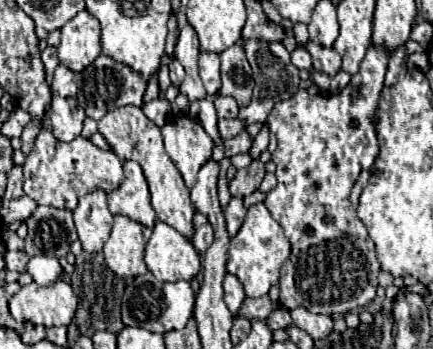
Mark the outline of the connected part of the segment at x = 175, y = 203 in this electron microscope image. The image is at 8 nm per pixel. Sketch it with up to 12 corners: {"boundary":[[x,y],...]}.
{"boundary":[[128,105],[98,131],[146,177],[158,221],[192,241],[196,209],[160,127]]}

